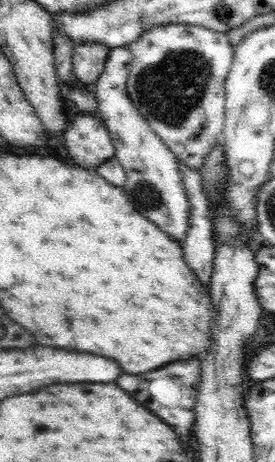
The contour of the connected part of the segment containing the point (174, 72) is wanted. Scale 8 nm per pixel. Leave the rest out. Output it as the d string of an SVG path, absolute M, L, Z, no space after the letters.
M190 24L155 26L131 41L128 50L133 55L126 81L130 99L149 127L176 155L179 163L199 172L207 154L219 143L224 126L224 83L234 56L234 47L230 44L228 34Z

